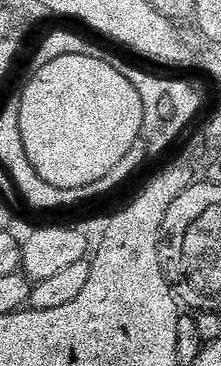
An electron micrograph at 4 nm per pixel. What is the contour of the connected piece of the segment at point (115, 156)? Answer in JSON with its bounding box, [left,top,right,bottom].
[20,55,144,188]

